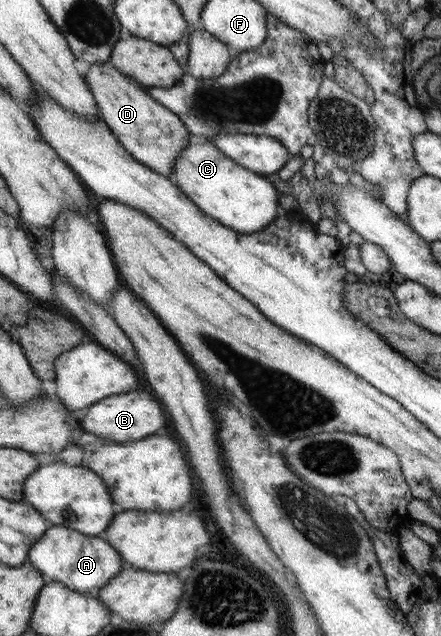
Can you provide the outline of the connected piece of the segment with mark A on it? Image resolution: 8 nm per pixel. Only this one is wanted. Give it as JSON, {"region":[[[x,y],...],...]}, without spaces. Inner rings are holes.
{"region":[[[51,525],[44,535],[32,544],[28,552],[29,562],[46,578],[64,584],[73,592],[97,595],[108,582],[125,567],[122,558],[107,540],[97,536],[85,536],[66,526]]]}

